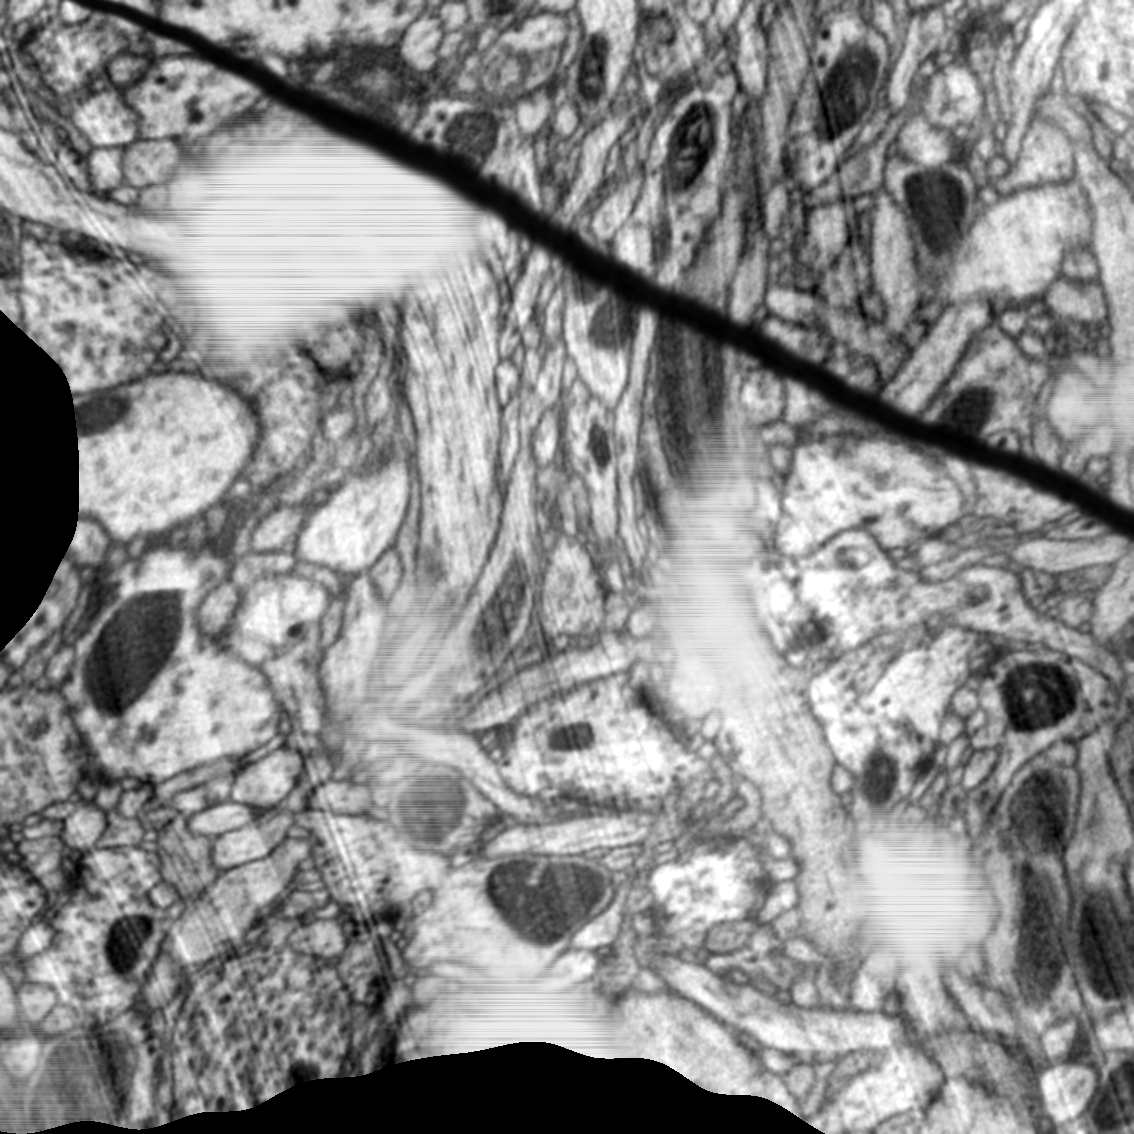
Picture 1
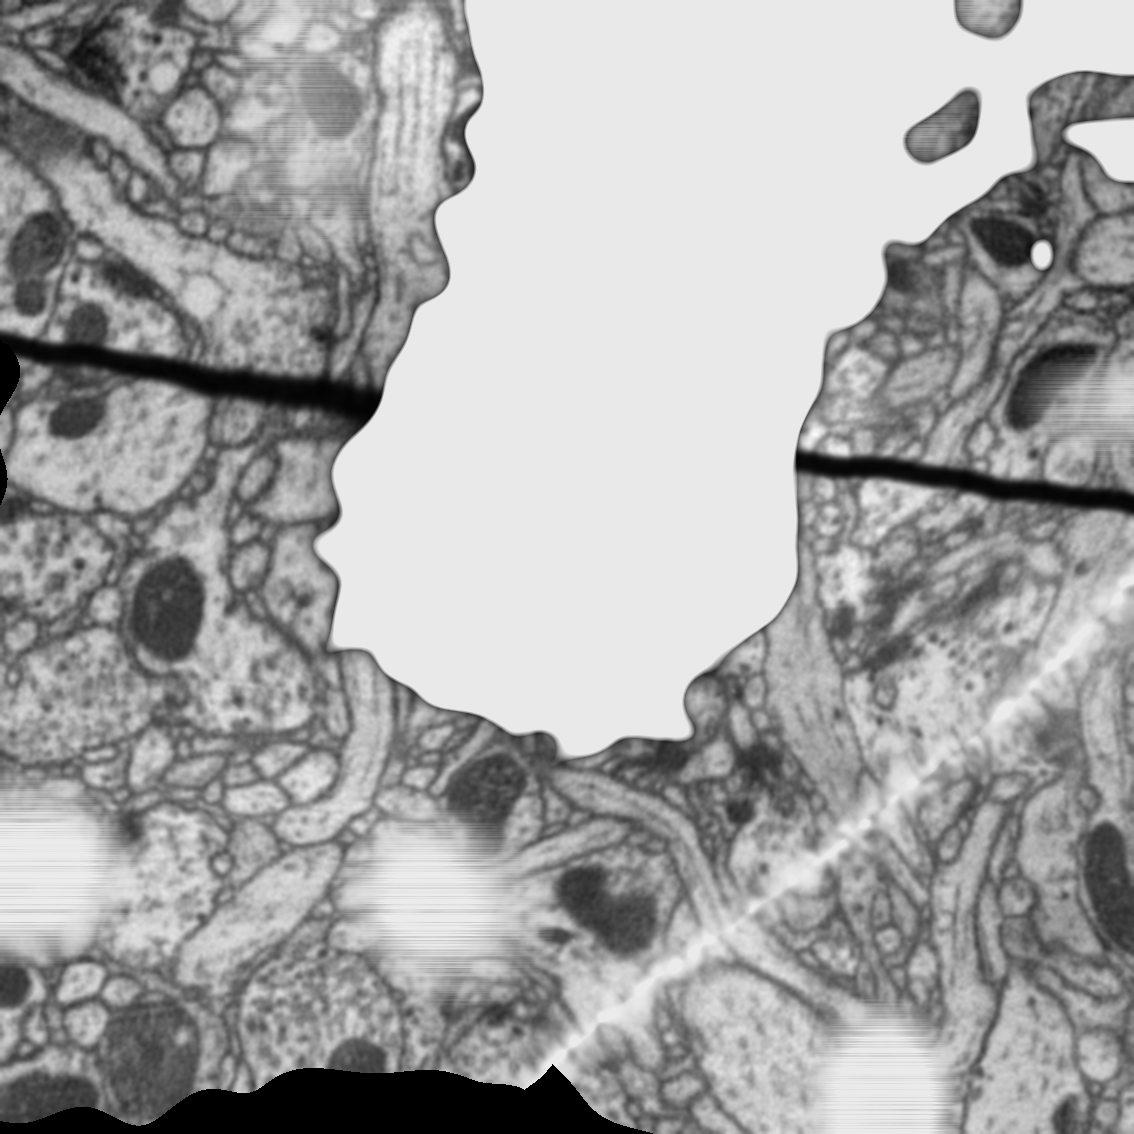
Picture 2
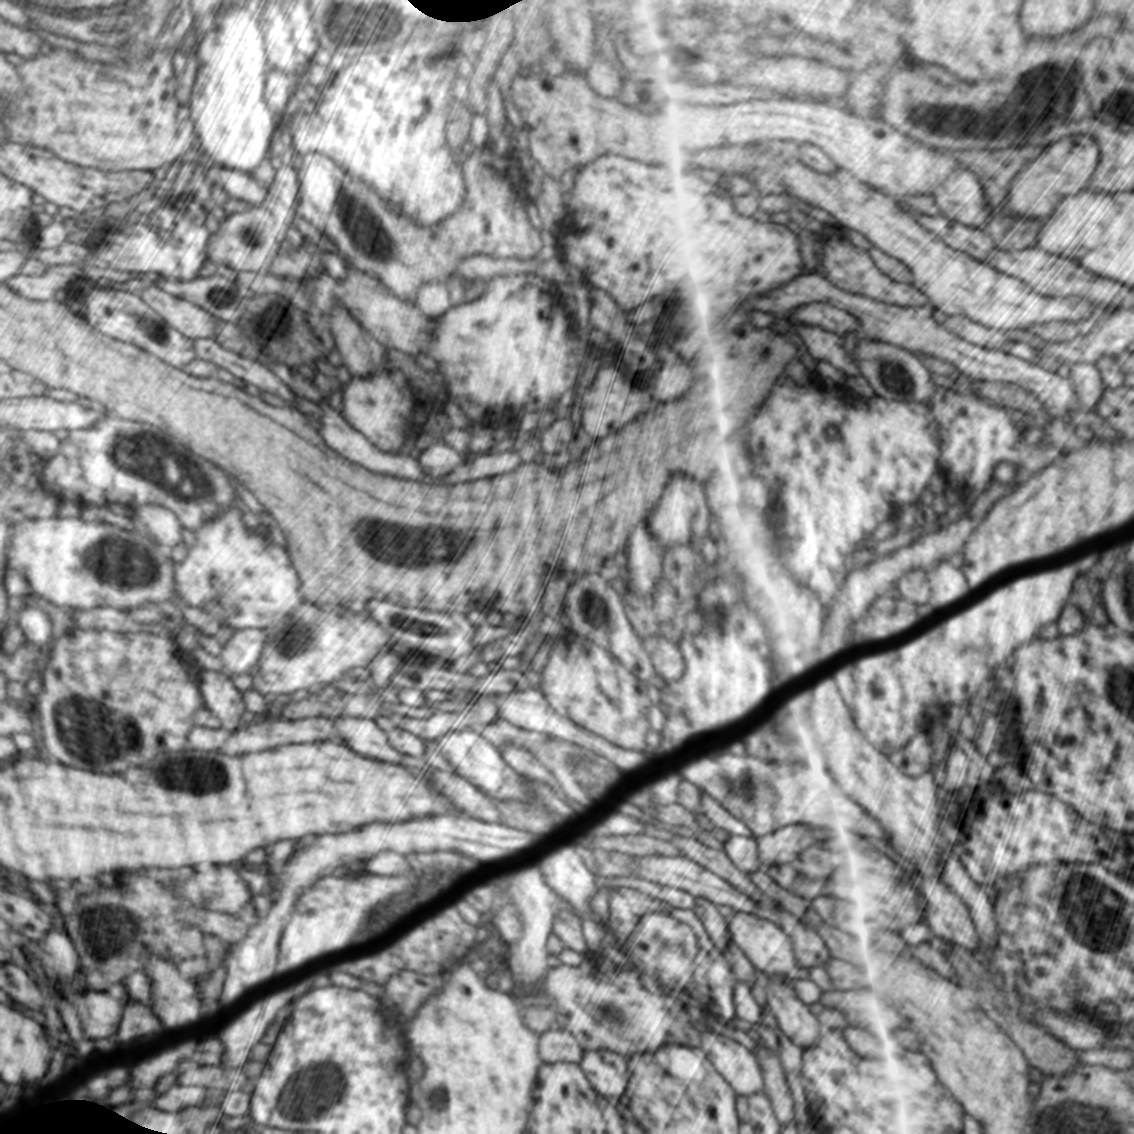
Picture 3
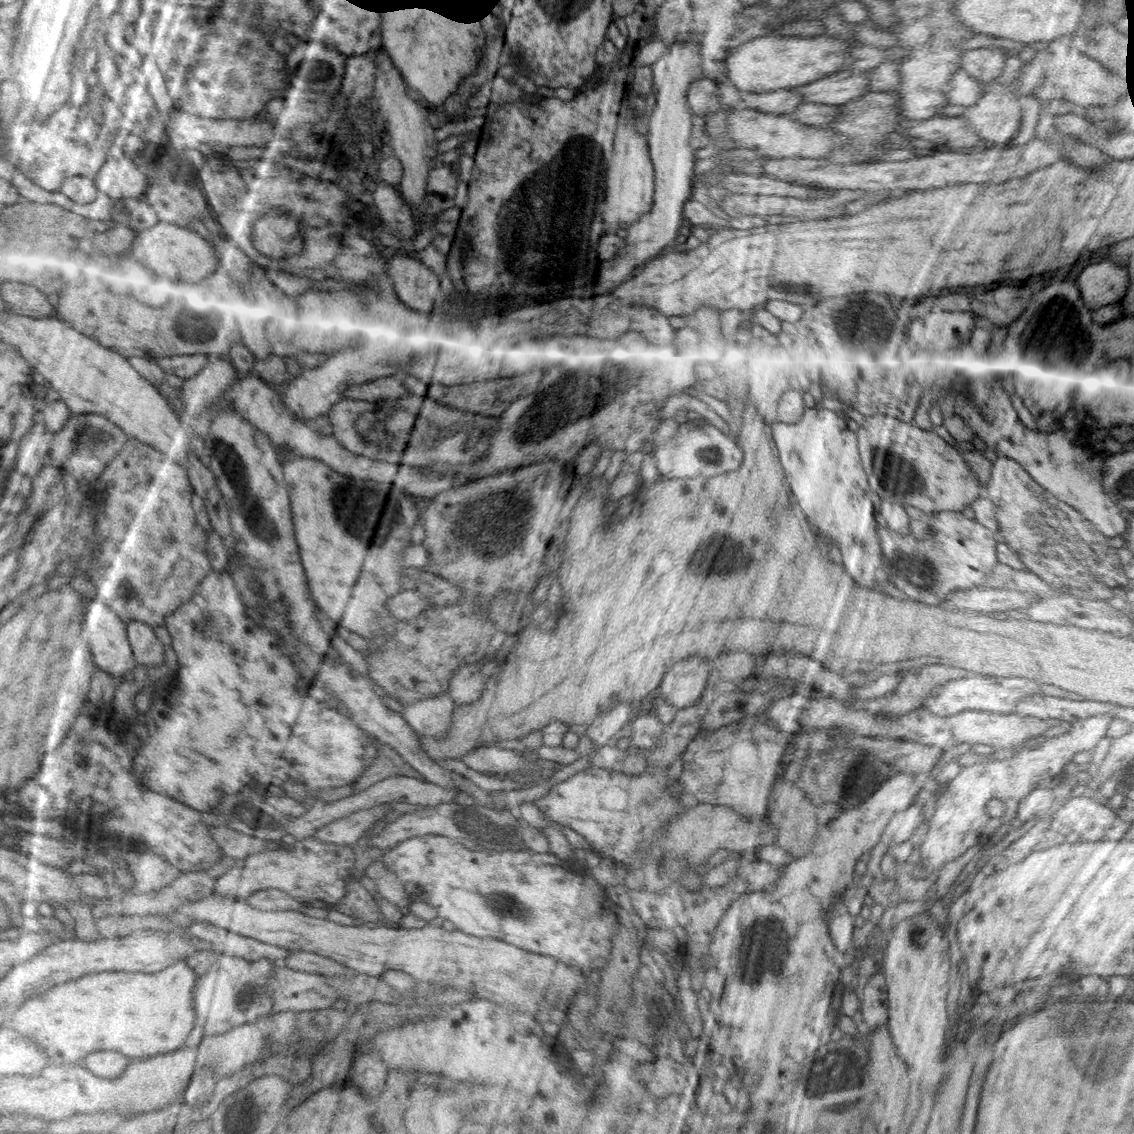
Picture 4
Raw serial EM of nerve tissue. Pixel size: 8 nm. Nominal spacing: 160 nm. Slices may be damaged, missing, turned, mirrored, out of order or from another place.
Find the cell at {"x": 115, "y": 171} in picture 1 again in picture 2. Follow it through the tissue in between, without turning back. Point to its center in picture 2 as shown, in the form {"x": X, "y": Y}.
{"x": 189, "y": 166}

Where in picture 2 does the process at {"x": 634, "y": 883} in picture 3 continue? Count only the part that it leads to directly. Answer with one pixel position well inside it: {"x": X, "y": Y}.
{"x": 337, "y": 722}

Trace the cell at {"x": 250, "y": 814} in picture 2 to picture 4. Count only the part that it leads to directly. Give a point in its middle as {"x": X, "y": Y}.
{"x": 120, "y": 179}

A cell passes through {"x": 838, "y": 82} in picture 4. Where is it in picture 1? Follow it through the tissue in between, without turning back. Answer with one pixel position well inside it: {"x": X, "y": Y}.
{"x": 312, "y": 13}

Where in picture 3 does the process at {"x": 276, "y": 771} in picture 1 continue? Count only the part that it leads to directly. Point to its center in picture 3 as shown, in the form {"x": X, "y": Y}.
{"x": 765, "y": 942}

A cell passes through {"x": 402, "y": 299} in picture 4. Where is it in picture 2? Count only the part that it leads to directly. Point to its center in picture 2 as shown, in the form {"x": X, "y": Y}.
{"x": 304, "y": 575}

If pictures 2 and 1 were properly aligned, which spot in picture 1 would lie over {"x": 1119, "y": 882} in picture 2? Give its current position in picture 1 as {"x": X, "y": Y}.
{"x": 1099, "y": 877}

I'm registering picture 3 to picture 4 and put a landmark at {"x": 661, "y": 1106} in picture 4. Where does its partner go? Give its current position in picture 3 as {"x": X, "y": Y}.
{"x": 554, "y": 20}

